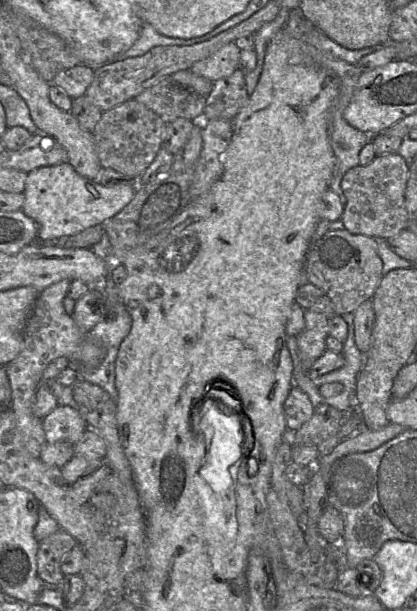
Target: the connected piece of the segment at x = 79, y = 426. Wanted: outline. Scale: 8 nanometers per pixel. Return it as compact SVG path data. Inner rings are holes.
M57 405L43 418L47 443L67 441L74 445L81 439L87 427L81 411L71 406Z

